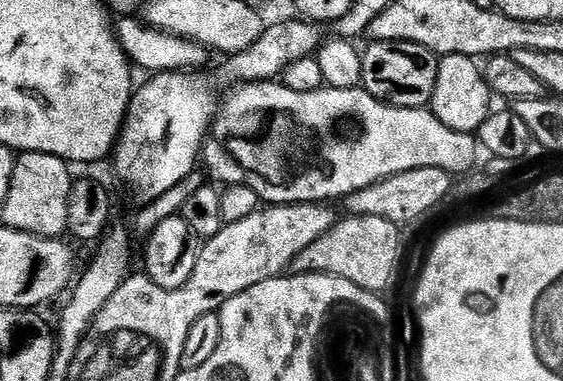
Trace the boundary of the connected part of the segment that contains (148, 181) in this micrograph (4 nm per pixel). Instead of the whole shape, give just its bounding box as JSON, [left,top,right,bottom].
[115,72,217,204]

